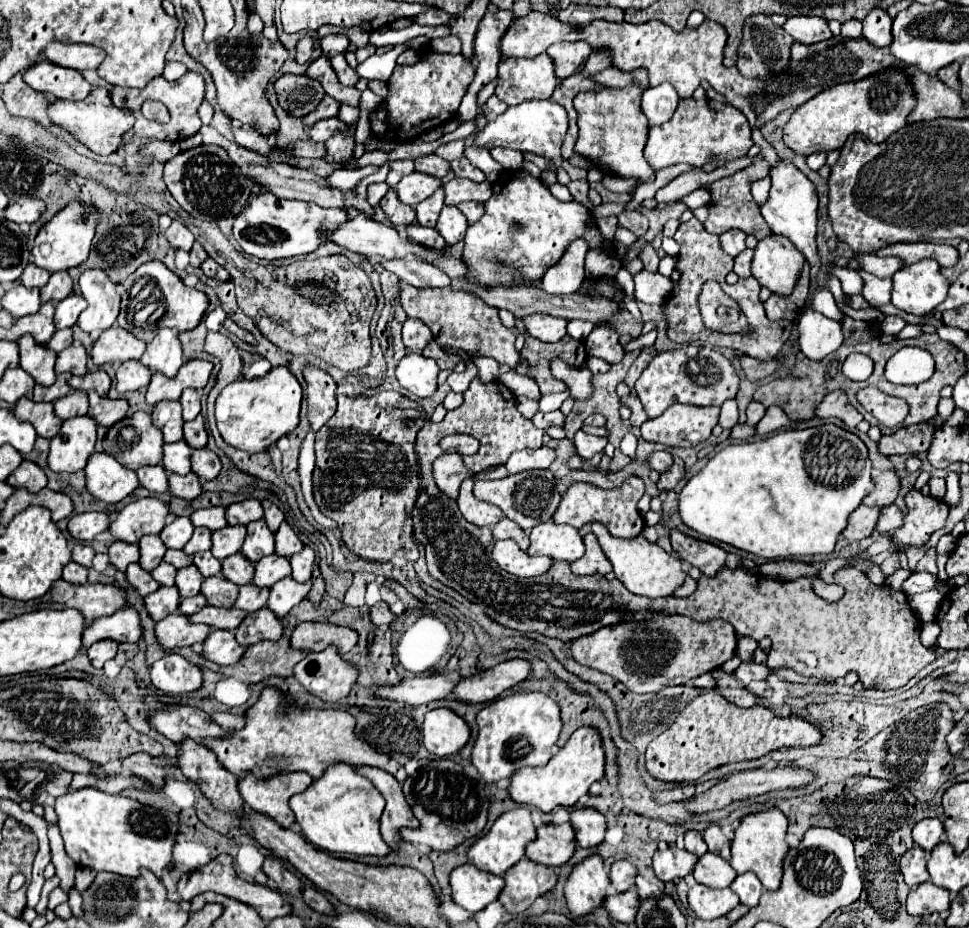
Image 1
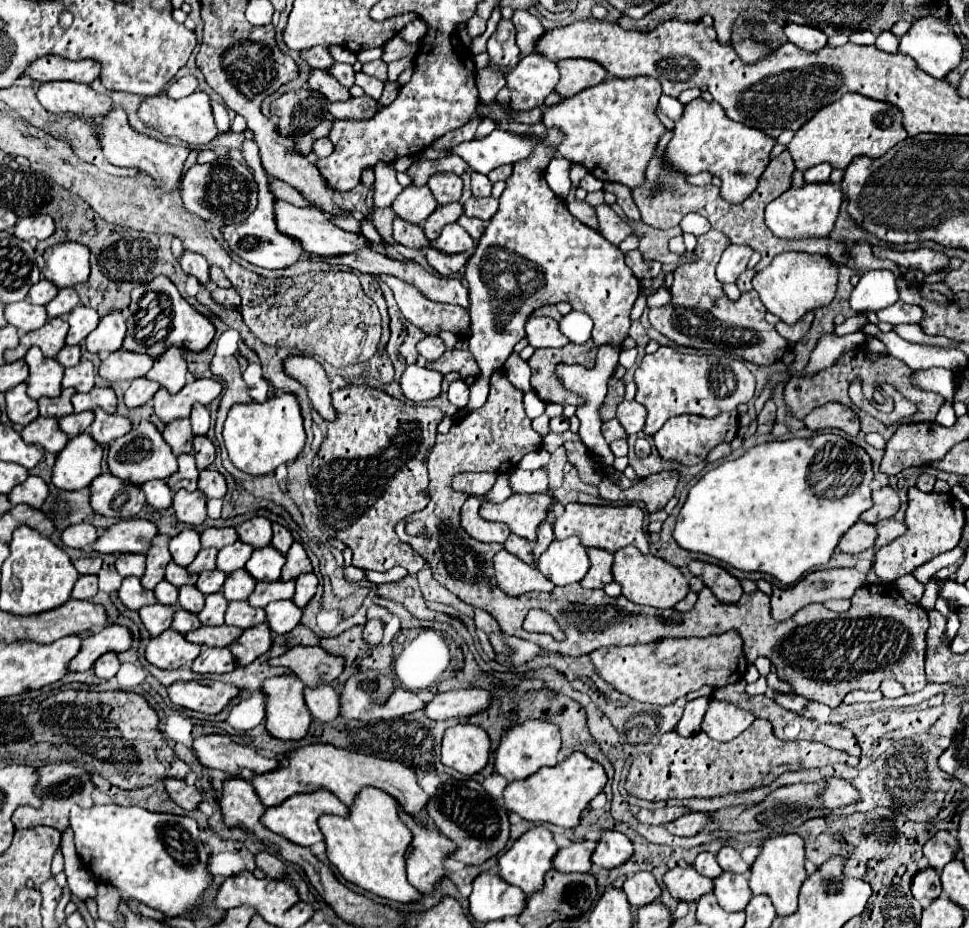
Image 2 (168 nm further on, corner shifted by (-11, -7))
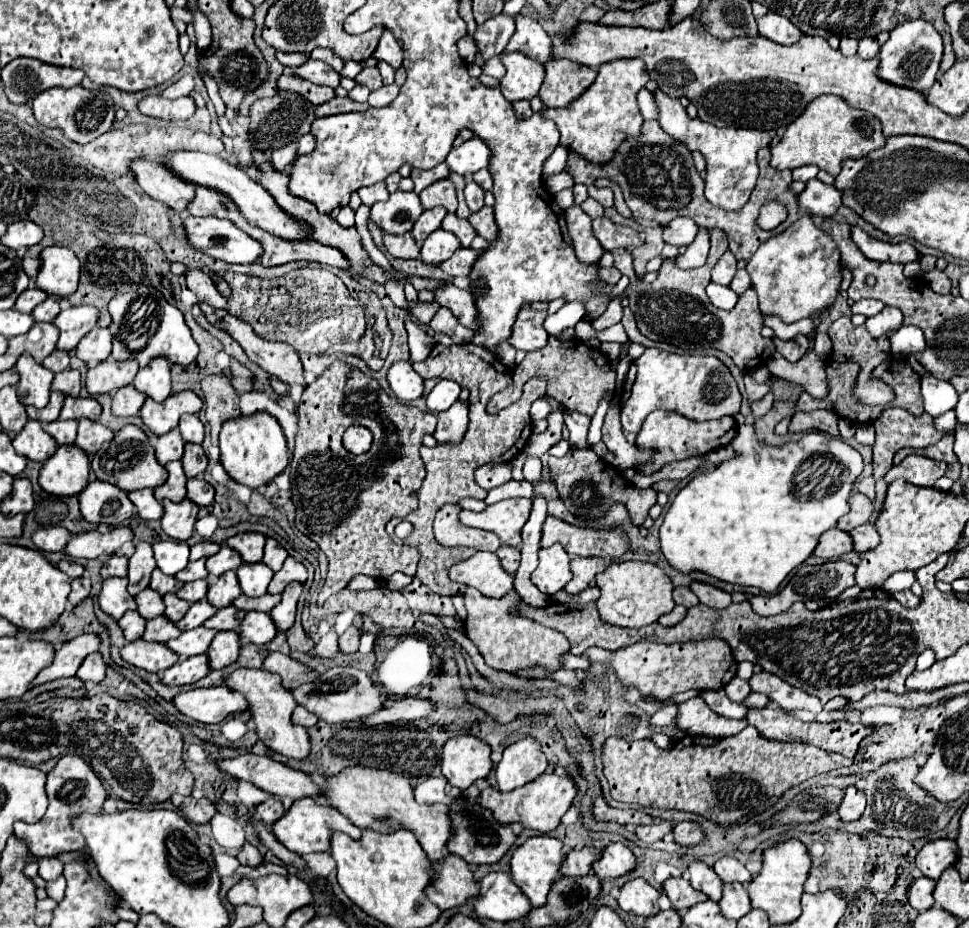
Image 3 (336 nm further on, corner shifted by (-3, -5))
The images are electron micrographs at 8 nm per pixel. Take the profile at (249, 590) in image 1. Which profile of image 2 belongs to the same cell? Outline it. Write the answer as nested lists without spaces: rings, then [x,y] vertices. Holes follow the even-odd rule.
[[[229,602],[227,614],[225,614],[225,624],[245,630],[245,628],[251,628],[261,622],[265,622],[263,608],[251,608],[247,602]]]

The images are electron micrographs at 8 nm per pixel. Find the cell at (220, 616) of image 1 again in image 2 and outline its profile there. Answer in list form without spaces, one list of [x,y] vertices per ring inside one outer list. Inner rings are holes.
[[[201,626],[195,632],[187,632],[185,640],[193,642],[193,644],[201,644],[201,646],[209,646],[209,648],[223,648],[223,646],[231,646],[239,634],[243,630],[239,628],[231,628],[231,626],[215,626],[215,628],[207,628]]]

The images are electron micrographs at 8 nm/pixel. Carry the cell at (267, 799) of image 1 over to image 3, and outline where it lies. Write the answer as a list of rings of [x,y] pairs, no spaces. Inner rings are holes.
[[[301,798],[299,802],[293,802],[291,808],[277,822],[273,822],[271,830],[279,838],[281,844],[285,844],[289,850],[293,850],[297,854],[329,850],[329,838],[331,838],[333,830],[345,832],[351,838],[359,838],[361,836],[361,830],[355,824],[351,824],[343,814],[339,814],[331,806],[319,806],[313,798]]]

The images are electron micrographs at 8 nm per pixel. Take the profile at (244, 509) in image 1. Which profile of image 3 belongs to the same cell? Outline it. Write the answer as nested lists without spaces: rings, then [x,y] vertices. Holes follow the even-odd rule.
[[[243,532],[235,534],[227,540],[227,546],[237,550],[245,562],[259,562],[263,558],[265,536],[259,532]]]

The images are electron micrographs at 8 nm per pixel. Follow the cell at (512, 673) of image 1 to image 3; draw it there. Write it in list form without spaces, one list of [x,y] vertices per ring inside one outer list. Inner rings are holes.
[[[407,696],[407,698],[399,698],[399,700],[387,700],[385,706],[379,712],[375,712],[373,716],[363,718],[363,722],[367,726],[393,724],[393,722],[411,722],[411,720],[425,718],[427,714],[431,714],[431,710],[435,710],[433,700]]]

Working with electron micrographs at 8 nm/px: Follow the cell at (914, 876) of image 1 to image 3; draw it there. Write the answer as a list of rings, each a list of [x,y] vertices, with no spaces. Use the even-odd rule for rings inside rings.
[[[927,876],[915,878],[915,882],[913,882],[913,884],[909,886],[909,890],[907,890],[909,904],[911,904],[915,910],[919,910],[919,912],[931,908],[931,906],[935,904],[935,902],[933,902],[933,896],[931,896],[935,884],[937,884],[937,882],[931,880],[931,878],[927,878]]]

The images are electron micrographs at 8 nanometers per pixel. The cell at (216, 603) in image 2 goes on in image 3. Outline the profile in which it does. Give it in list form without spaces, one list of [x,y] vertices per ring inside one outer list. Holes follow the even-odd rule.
[[[207,600],[195,602],[195,604],[191,604],[189,612],[177,622],[177,626],[179,626],[181,630],[191,630],[191,628],[197,628],[197,626],[203,626],[203,622],[205,622],[207,618],[211,618],[215,612],[217,612],[217,608],[211,606]]]

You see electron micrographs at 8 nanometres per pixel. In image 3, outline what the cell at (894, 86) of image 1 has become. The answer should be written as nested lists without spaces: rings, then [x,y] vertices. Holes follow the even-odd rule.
[[[819,96],[811,102],[805,112],[787,126],[781,142],[771,148],[771,166],[777,170],[795,170],[805,164],[815,164],[821,170],[837,176],[843,160],[859,160],[869,152],[885,146],[885,136],[879,118],[865,110],[855,110],[835,96]]]

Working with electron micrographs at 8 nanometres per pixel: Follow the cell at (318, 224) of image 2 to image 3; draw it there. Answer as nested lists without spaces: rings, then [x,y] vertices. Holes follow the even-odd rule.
[[[175,152],[175,154],[169,154],[165,158],[165,164],[187,182],[201,184],[201,186],[207,186],[207,188],[215,188],[215,190],[231,196],[231,200],[239,206],[243,216],[251,224],[263,228],[265,232],[275,234],[279,238],[287,238],[291,242],[311,238],[311,226],[307,226],[307,222],[303,222],[299,218],[291,218],[291,214],[287,214],[285,210],[279,210],[279,204],[275,202],[275,198],[271,198],[271,194],[259,182],[255,182],[245,170],[231,166],[223,158],[211,156],[211,154],[201,154],[201,152]]]

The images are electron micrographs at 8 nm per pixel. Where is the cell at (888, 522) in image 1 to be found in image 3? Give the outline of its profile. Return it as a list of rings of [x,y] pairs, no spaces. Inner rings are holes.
[[[863,524],[851,530],[853,538],[853,548],[857,552],[867,552],[879,544],[879,532],[875,530],[875,524]]]

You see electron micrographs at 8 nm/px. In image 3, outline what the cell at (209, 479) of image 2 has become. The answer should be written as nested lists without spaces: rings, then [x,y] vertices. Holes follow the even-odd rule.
[[[191,478],[187,482],[187,498],[199,506],[209,506],[213,502],[215,490],[209,482],[205,482],[203,478]]]

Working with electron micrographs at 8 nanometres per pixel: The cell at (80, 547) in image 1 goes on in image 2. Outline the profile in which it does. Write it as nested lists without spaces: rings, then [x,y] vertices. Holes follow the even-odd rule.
[[[79,558],[75,564],[79,574],[99,574],[101,570],[101,558]]]

